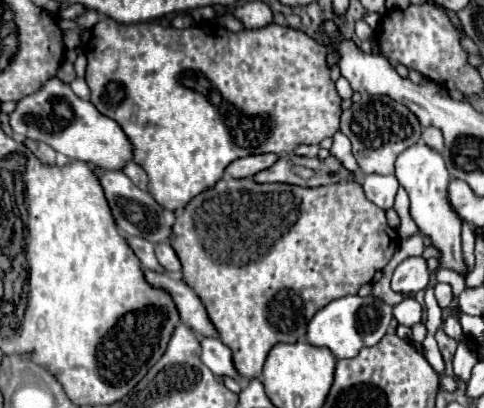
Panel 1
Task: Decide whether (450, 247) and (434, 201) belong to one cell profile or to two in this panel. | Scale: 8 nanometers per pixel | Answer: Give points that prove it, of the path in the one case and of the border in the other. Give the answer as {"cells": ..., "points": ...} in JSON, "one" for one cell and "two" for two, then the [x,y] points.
{"cells":"one","points":[[446,223]]}

